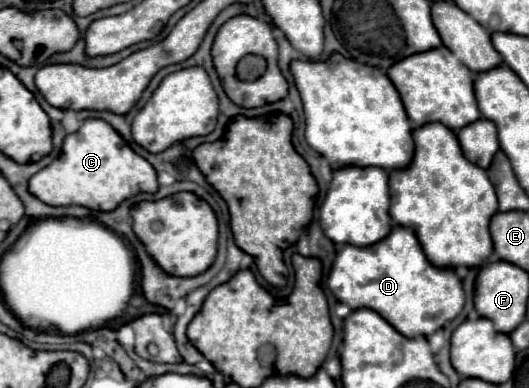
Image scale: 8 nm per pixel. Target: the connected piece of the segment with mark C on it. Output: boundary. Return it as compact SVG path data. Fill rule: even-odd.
M94 117L86 119L78 131L70 133L64 139L60 157L56 157L48 167L38 171L30 179L30 193L34 193L40 201L48 205L82 205L92 211L112 211L124 199L136 193L156 193L156 189L158 189L158 181L154 167L144 157L140 157L112 125Z

